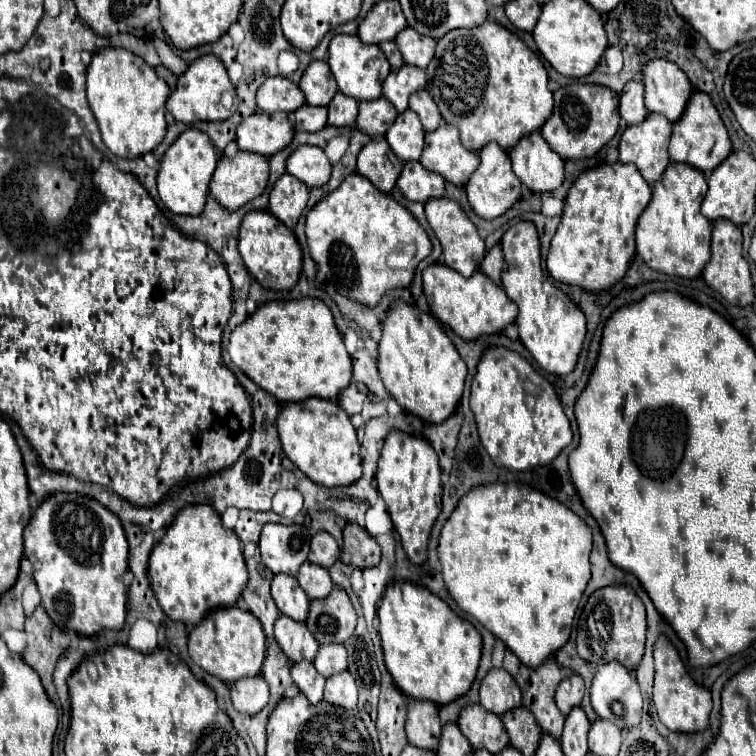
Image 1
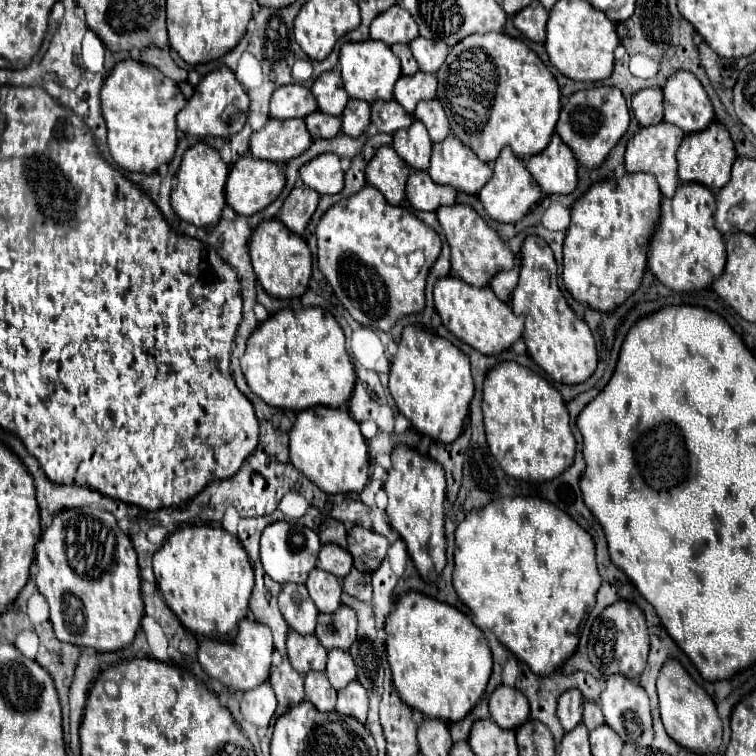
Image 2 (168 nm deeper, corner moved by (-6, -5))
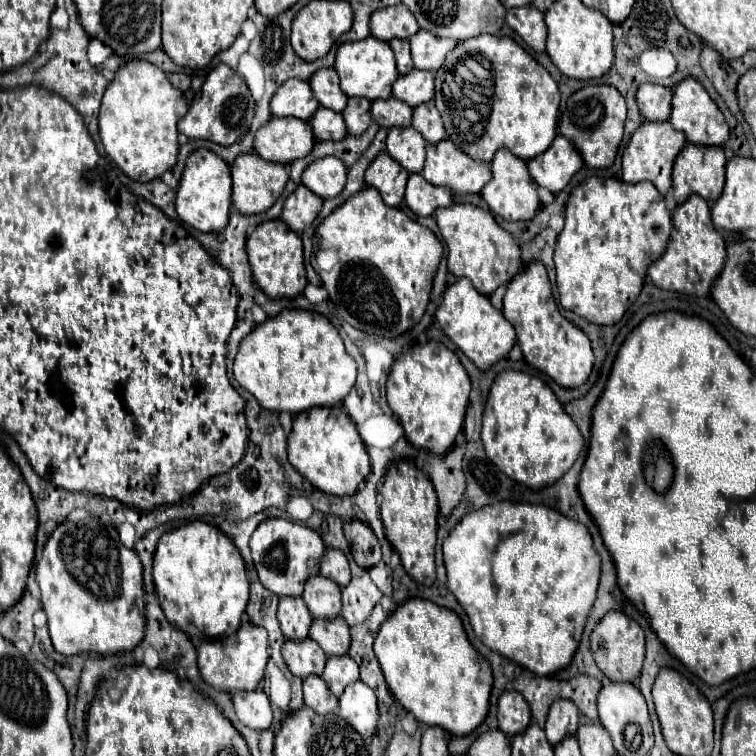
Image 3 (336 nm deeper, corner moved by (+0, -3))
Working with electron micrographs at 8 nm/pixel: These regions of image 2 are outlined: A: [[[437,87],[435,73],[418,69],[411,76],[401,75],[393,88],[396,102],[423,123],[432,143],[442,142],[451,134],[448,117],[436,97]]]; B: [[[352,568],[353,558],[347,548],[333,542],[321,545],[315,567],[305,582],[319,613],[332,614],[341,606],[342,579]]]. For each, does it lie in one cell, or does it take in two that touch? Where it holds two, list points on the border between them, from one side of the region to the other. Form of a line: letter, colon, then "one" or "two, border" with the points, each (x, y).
A: two, border (435, 97), (421, 100), (413, 112)
B: two, border (315, 567), (329, 571), (341, 580)

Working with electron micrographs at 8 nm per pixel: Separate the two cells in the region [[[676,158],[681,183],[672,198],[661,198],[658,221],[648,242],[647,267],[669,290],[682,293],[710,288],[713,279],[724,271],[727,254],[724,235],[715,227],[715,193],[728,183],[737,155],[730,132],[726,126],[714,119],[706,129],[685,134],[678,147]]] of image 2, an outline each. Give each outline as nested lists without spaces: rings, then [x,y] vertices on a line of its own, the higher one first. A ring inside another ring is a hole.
[[[714,119],[706,129],[685,134],[676,154],[678,177],[681,182],[704,184],[717,193],[730,178],[733,162],[736,161],[736,148],[726,126]]]
[[[681,182],[679,186],[677,186],[676,193],[672,198],[661,198],[661,206],[660,206],[660,214],[658,217],[657,224],[654,228],[654,233],[652,233],[651,238],[648,242],[648,251],[647,251],[647,267],[653,272],[654,277],[658,278],[664,286],[667,286],[669,290],[673,290],[676,292],[688,292],[692,290],[703,290],[708,289],[712,285],[713,279],[719,277],[724,271],[724,267],[726,264],[727,254],[725,247],[725,239],[724,235],[720,233],[718,229],[715,227],[714,220],[714,211],[715,211],[715,193],[713,193],[708,187],[704,186],[704,184],[699,184],[698,182]]]

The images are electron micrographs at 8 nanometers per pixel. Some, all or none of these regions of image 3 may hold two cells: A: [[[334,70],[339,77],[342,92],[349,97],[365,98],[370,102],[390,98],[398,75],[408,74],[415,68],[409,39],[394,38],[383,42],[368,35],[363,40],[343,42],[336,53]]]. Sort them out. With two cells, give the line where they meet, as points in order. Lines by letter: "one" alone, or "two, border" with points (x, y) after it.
A: two, border (389, 42), (394, 58), (399, 74)

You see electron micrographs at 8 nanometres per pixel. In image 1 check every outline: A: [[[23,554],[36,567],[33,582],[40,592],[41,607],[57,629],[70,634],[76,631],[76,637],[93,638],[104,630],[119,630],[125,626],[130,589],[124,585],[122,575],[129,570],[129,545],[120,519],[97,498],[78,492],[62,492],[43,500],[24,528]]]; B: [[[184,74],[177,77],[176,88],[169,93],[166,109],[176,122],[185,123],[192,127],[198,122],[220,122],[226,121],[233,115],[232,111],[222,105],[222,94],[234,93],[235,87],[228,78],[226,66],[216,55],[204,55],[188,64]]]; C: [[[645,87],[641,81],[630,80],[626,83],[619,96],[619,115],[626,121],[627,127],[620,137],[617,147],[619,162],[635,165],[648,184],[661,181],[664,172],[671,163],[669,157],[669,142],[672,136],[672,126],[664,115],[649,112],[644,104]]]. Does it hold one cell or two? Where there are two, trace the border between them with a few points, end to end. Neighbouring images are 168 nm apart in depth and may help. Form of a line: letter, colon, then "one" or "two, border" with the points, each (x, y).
A: one
B: one
C: two, border (649, 112), (641, 121), (627, 125)

